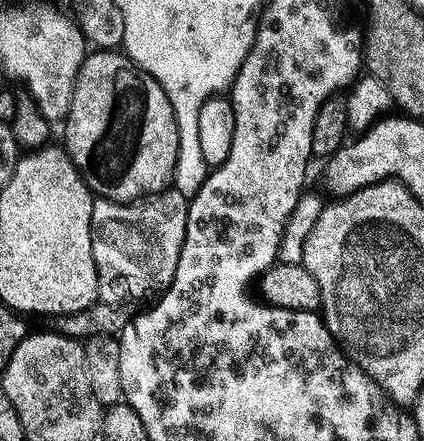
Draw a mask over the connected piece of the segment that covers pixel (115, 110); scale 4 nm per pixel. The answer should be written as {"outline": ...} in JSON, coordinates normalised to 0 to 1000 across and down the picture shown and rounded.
{"outline":[[[276,113],[231,116],[205,132],[184,168],[184,193],[175,202],[175,224],[165,231],[165,256],[151,272],[151,286],[151,338],[224,444],[295,465],[380,442],[408,417],[401,413],[410,406],[420,349],[434,322],[410,240],[377,190],[356,170],[318,156],[295,122]]]}

